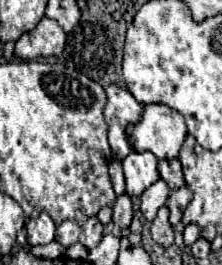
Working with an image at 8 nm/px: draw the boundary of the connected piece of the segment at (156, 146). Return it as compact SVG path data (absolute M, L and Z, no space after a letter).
M146 104L142 108L142 118L136 124L128 124L126 136L132 152L152 152L158 160L172 160L178 156L186 138L184 116L166 104Z

